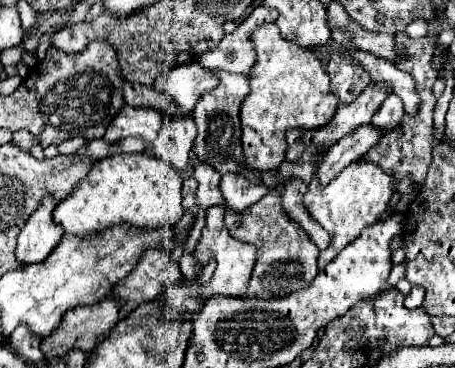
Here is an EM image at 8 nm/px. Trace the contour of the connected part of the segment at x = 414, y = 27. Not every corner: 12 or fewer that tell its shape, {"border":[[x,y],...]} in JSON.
{"border":[[423,19],[411,22],[405,32],[411,38],[427,34],[428,23]]}

